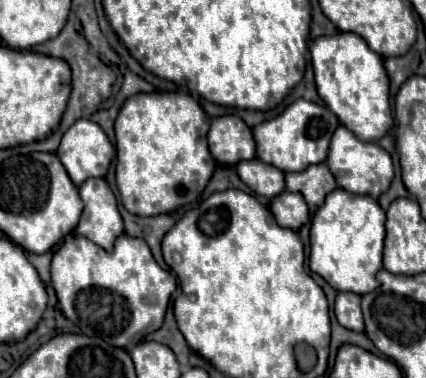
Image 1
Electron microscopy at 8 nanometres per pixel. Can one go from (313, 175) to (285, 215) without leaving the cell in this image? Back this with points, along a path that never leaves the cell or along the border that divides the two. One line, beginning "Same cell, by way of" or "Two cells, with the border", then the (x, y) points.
Two cells, with the border (286, 189), (288, 189), (290, 192), (297, 192), (298, 194), (301, 194), (304, 197), (304, 200), (306, 201), (308, 208), (312, 212)

